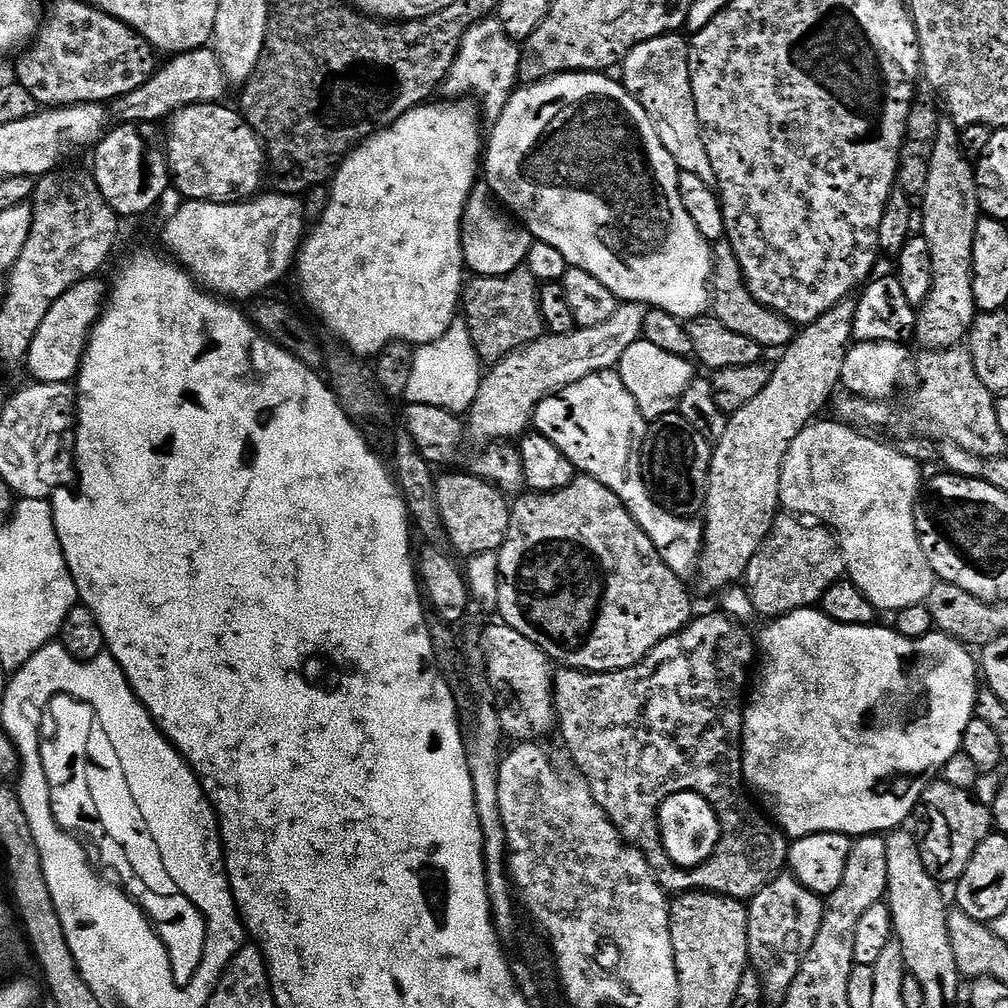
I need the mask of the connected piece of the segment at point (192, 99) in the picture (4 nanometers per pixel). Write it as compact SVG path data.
M205 46L189 52L173 55L168 65L161 67L138 90L115 101L114 108L121 121L130 124L150 124L171 117L173 112L191 104L224 104L226 81L222 70L222 58L218 58L215 47Z

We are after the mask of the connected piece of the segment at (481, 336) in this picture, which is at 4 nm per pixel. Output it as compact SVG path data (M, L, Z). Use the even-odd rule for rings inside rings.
M527 267L517 268L505 276L476 276L467 281L462 293L462 319L468 323L470 338L481 361L501 360L522 348L522 342L533 344L545 335L545 313L532 314L532 310L542 310L536 287L538 281Z

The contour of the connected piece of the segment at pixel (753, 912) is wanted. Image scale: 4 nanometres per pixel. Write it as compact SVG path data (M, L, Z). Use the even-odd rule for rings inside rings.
M780 874L752 897L747 910L749 961L760 964L768 975L769 986L783 994L805 959L804 948L817 943L820 929L824 927L825 901L803 888L795 876Z

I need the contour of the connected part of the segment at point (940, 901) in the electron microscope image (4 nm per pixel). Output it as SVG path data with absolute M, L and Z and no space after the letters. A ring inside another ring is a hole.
M893 831L886 839L886 903L892 915L892 931L898 944L940 944L940 932L950 932L942 888L926 870L915 835L904 831Z

